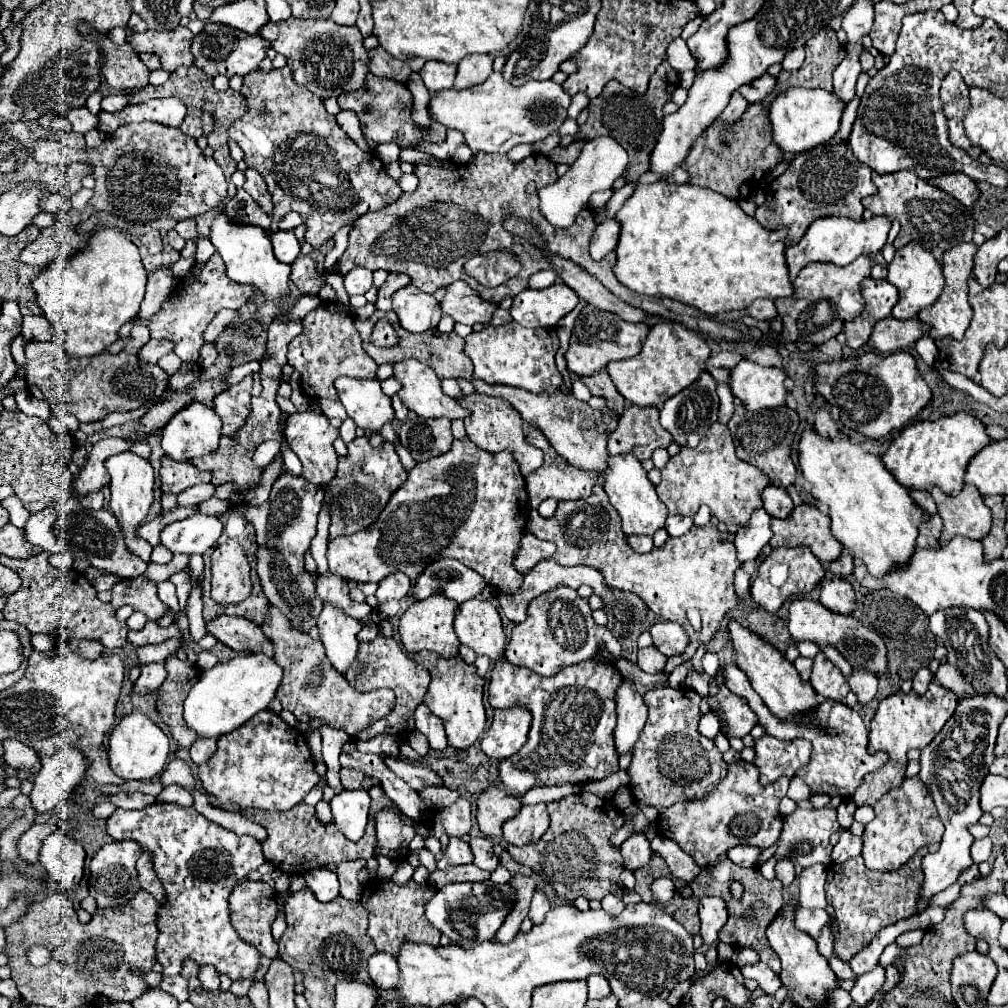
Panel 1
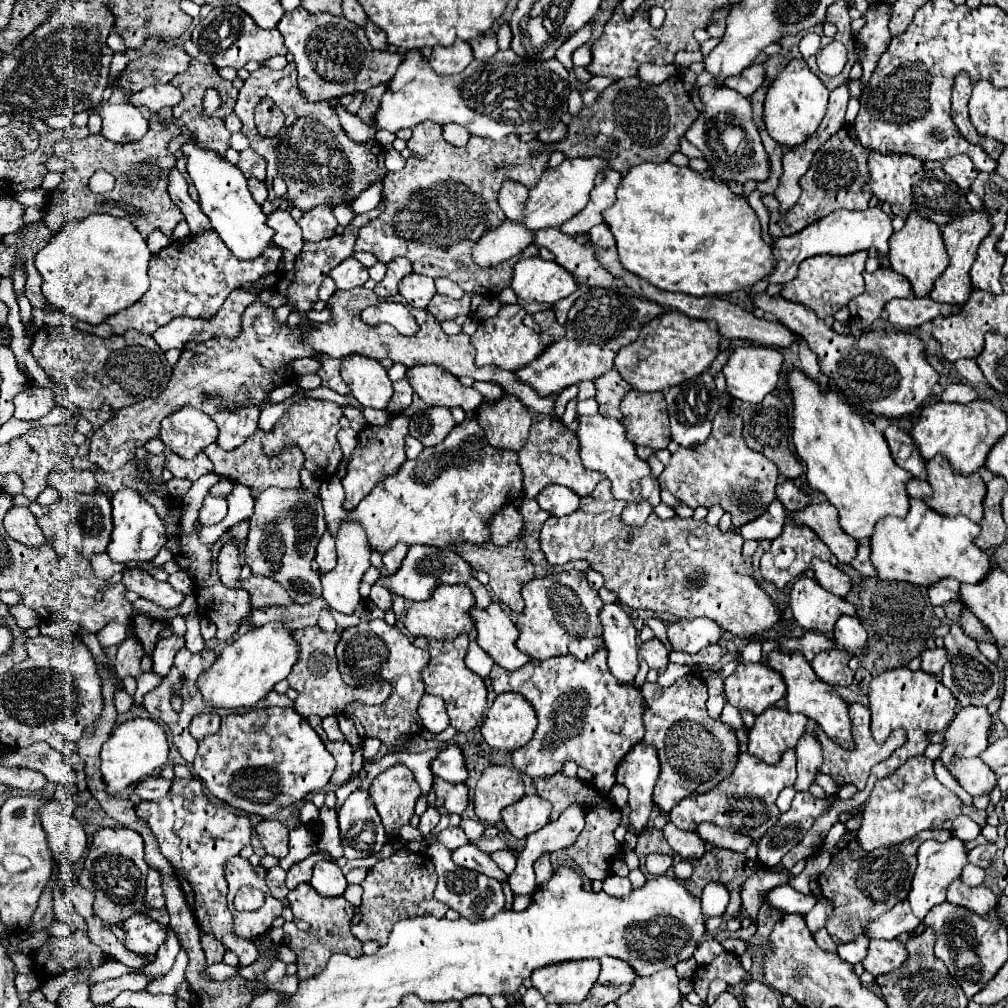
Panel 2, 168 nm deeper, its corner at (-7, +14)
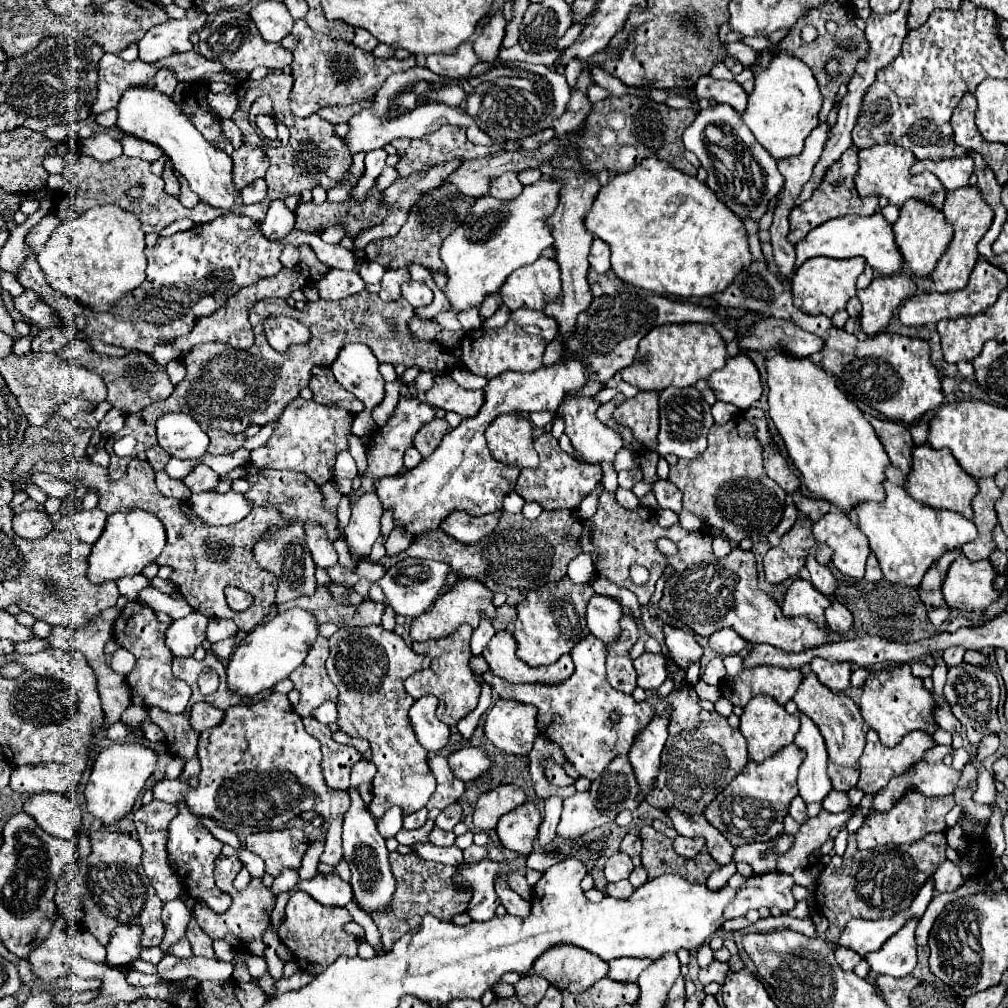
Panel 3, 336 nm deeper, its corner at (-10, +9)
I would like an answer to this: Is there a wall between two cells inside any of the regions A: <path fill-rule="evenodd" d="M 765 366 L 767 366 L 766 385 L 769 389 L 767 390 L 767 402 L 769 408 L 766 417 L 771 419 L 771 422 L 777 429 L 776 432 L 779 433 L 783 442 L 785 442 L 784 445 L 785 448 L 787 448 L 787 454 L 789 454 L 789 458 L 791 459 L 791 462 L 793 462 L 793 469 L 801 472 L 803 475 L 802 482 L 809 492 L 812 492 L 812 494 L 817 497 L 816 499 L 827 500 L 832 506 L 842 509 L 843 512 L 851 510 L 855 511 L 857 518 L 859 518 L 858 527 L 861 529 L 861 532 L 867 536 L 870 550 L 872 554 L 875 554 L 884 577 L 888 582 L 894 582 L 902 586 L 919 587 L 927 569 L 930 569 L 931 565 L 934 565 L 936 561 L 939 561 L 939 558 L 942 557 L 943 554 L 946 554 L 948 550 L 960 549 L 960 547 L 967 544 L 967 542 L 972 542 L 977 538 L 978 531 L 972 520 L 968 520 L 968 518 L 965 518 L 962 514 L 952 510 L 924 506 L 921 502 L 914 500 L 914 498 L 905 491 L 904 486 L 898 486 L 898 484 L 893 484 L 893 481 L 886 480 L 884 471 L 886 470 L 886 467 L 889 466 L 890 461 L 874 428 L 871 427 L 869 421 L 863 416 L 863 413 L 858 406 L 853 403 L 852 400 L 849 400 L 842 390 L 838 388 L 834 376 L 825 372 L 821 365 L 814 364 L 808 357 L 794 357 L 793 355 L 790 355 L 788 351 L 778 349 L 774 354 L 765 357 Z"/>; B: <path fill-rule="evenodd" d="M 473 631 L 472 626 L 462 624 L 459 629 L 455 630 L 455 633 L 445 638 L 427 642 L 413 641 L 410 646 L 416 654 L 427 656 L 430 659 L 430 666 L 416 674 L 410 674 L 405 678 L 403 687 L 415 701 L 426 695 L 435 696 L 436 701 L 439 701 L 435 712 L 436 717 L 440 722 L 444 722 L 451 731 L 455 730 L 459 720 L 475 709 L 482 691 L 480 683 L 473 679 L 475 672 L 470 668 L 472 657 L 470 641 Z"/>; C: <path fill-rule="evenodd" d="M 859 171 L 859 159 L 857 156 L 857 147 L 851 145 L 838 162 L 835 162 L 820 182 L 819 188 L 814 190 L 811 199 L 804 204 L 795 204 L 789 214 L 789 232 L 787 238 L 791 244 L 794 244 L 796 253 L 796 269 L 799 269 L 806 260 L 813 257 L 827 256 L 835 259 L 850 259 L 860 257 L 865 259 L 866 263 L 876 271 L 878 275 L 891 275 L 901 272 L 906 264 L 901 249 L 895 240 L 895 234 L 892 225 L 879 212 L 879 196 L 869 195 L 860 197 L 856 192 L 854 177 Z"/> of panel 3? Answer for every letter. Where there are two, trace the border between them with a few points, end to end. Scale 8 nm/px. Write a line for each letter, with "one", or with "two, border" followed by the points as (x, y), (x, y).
A: two, border (885, 478), (881, 482), (883, 498), (880, 501), (858, 501), (853, 506), (854, 509)
B: one
C: two, border (877, 211), (866, 216), (847, 214), (828, 219), (817, 225), (794, 245)

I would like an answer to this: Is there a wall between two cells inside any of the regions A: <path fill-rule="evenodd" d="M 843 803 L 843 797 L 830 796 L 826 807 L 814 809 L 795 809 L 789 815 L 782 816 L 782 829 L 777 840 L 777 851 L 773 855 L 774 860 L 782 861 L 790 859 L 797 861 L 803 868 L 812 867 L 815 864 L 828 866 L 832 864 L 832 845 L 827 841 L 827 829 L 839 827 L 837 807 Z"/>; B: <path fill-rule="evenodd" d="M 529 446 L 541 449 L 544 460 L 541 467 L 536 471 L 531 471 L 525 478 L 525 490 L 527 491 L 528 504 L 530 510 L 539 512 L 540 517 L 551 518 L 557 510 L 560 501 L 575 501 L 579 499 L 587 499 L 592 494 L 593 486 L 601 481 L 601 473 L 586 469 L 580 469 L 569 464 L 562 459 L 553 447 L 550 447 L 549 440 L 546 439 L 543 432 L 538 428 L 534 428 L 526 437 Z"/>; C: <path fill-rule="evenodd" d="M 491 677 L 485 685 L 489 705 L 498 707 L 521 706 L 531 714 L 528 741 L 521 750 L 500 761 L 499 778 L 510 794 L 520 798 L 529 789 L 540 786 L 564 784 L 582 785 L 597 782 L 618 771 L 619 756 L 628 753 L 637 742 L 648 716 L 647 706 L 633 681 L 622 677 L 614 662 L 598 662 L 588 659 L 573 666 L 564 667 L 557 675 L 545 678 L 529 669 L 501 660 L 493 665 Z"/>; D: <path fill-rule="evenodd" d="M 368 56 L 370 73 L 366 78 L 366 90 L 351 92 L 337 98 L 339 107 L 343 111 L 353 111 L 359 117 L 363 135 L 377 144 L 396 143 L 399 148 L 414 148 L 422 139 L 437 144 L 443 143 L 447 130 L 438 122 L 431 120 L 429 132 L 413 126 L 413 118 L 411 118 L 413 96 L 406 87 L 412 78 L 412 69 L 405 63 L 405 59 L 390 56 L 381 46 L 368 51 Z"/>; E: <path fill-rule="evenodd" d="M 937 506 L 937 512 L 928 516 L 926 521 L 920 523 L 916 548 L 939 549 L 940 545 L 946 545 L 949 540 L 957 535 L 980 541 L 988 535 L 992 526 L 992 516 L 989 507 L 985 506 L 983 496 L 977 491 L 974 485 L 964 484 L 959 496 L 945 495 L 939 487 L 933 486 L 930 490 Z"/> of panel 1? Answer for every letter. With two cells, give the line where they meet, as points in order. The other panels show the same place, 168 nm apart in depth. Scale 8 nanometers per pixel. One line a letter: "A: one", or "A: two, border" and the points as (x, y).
A: one
B: two, border (558, 501), (551, 497), (545, 498), (538, 505), (537, 509)
C: two, border (622, 677), (613, 691), (616, 716), (613, 739), (614, 747), (620, 754)
D: two, border (370, 71), (372, 74), (390, 78), (405, 86)
E: two, border (937, 514), (942, 522), (938, 537), (940, 544)

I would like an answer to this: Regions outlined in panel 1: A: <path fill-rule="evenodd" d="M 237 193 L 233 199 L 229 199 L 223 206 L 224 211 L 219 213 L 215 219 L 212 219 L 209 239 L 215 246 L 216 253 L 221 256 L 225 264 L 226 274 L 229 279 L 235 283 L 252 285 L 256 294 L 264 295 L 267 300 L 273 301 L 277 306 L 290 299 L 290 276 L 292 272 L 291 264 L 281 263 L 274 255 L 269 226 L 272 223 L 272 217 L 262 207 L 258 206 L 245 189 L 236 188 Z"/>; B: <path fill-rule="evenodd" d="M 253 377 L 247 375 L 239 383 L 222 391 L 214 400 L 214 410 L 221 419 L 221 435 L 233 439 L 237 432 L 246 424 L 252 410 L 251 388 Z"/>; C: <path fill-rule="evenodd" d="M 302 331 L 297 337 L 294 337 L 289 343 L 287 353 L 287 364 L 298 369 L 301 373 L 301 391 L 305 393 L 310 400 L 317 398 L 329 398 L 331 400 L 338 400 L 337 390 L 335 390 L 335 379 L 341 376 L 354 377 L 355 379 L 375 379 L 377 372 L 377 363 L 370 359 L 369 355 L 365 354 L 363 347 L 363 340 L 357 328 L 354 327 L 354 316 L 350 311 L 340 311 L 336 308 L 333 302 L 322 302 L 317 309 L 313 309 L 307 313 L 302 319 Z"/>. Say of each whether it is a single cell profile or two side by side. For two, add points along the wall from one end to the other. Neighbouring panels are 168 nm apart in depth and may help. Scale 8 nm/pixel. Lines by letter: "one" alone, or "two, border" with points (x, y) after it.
A: two, border (223, 212), (234, 222), (255, 224), (267, 231)
B: one
C: one

